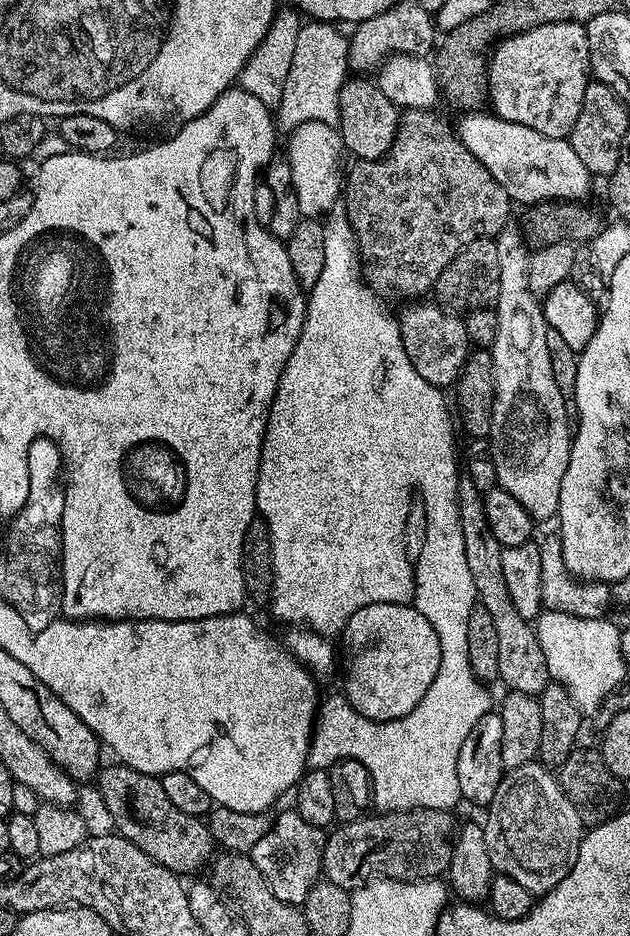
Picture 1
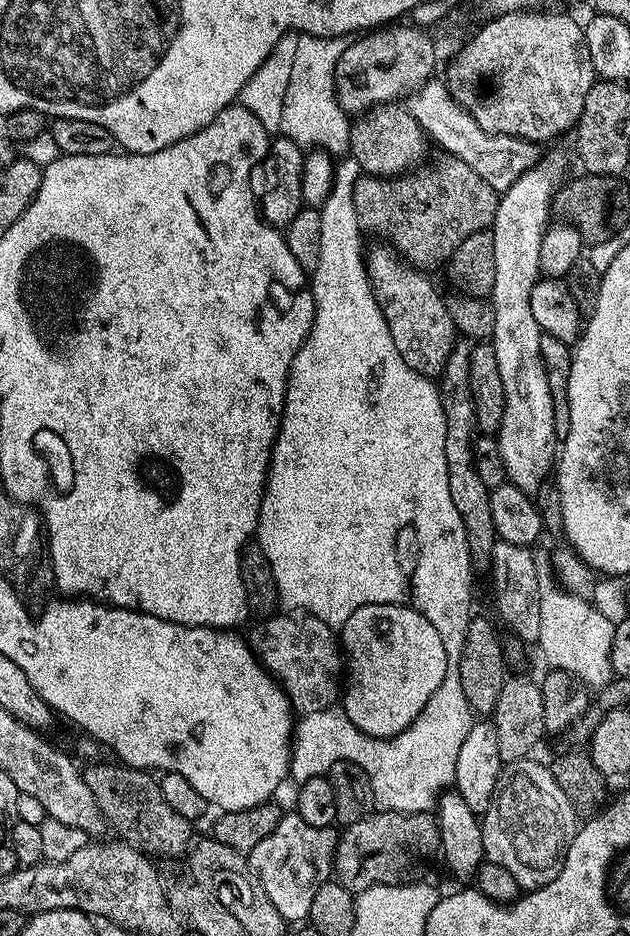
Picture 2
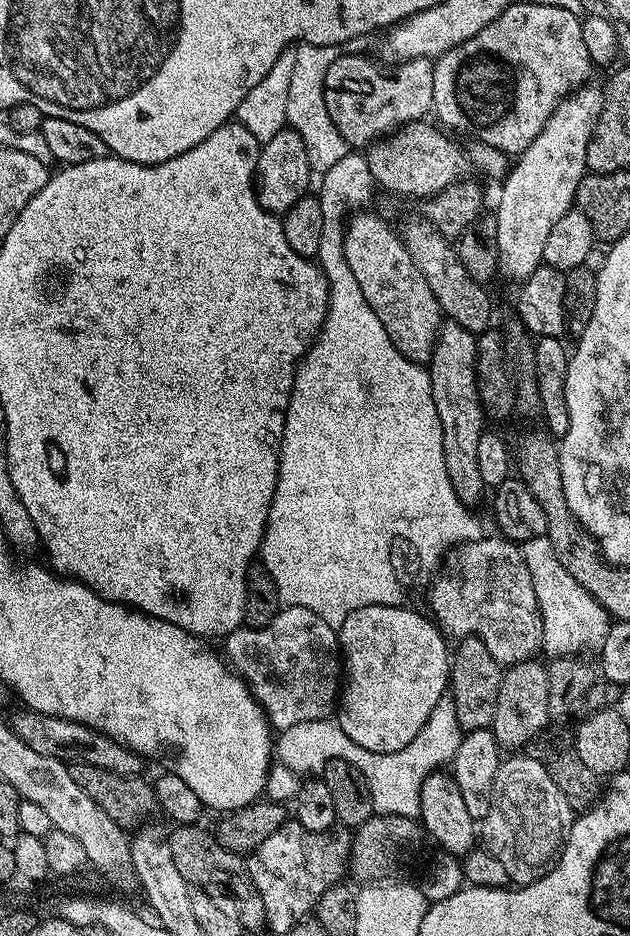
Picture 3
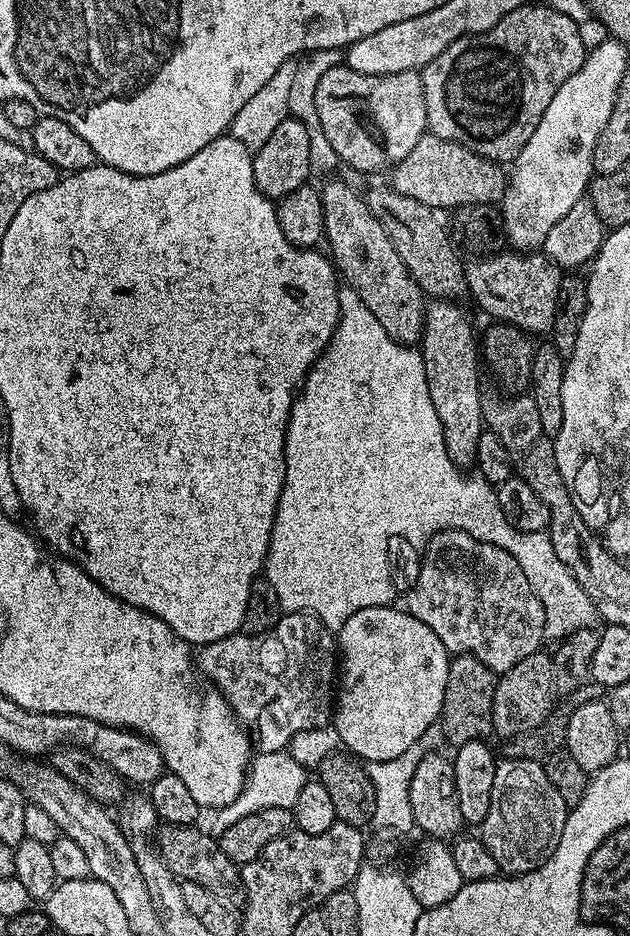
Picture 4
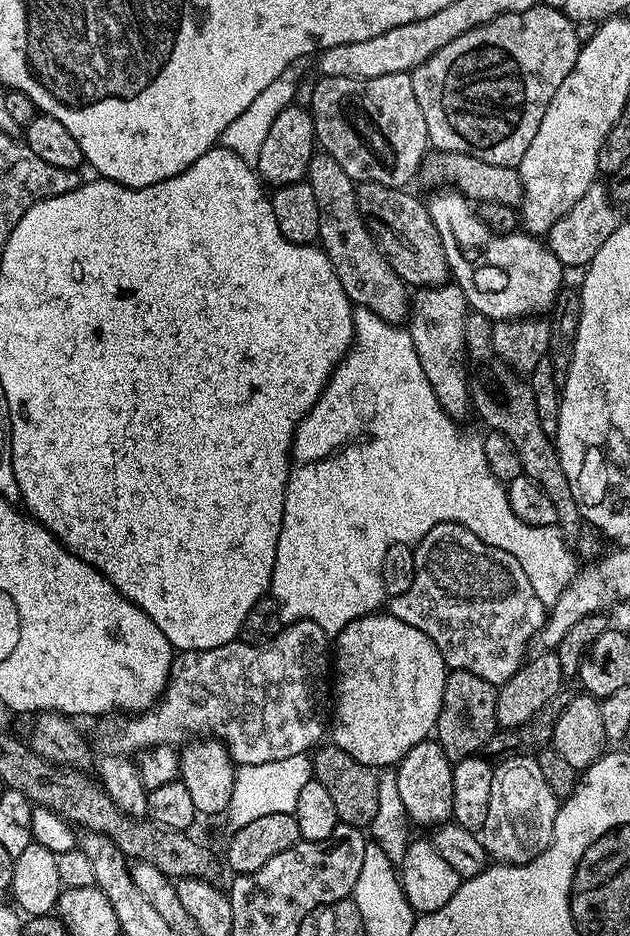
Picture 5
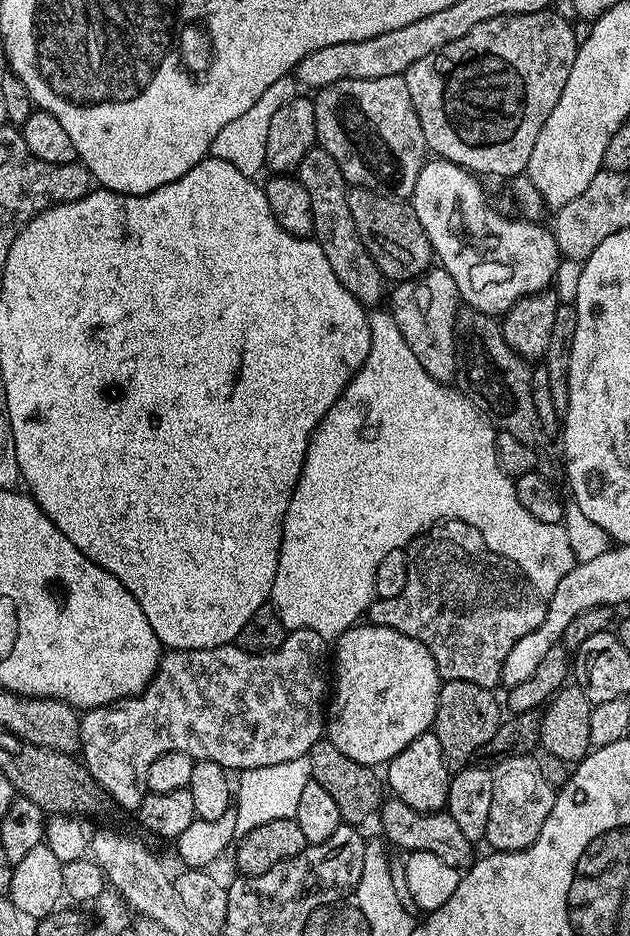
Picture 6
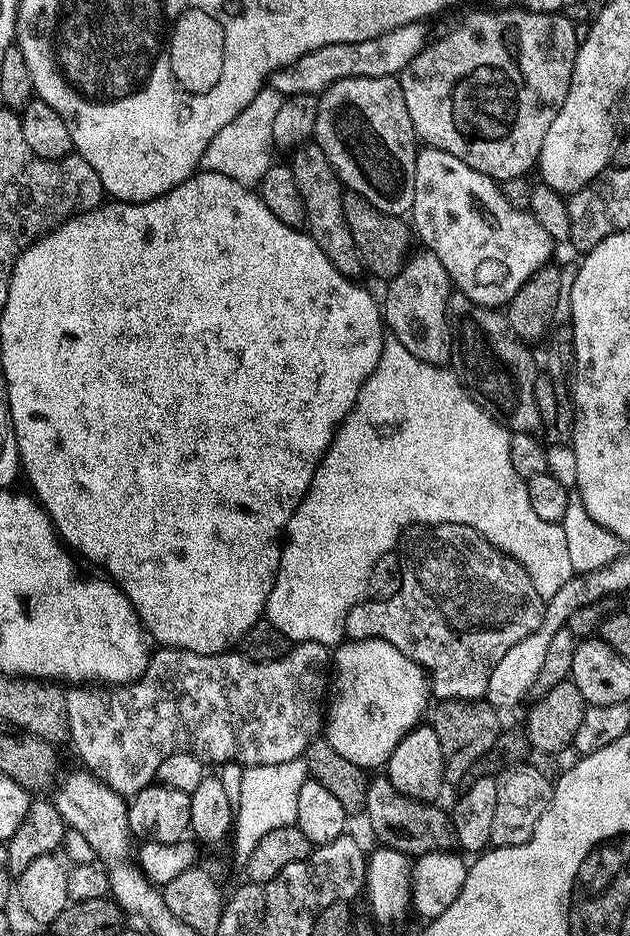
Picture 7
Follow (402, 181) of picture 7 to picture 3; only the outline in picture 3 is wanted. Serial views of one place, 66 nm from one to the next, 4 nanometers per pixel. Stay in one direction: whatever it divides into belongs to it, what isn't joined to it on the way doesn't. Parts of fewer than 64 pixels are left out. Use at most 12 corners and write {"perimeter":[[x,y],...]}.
{"perimeter":[[344,54],[326,109],[367,149],[432,107],[433,61]]}

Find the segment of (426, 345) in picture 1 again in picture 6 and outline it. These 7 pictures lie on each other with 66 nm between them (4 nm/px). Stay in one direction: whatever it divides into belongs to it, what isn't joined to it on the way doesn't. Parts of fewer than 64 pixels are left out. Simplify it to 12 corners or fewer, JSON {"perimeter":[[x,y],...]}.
{"perimeter":[[314,146],[298,178],[314,239],[338,282],[365,306],[386,278],[360,241],[338,162]]}

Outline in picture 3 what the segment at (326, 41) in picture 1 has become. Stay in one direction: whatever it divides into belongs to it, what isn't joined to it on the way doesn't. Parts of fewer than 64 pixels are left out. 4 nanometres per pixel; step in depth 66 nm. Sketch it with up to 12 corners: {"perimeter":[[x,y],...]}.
{"perimeter":[[299,43],[286,100],[287,125],[306,145],[315,175],[348,144],[325,102],[339,45]]}

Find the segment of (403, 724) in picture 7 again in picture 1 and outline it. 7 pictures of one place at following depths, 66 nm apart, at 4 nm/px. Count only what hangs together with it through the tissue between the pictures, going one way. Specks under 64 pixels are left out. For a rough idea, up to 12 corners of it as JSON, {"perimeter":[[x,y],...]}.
{"perimeter":[[412,604],[346,622],[342,695],[371,720],[410,714],[442,658]]}

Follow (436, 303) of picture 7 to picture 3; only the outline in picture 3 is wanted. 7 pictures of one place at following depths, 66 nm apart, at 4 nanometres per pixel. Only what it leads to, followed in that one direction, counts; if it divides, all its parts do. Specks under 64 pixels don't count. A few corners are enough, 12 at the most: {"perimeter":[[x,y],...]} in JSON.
{"perimeter":[[440,325],[426,367],[448,488],[486,493],[486,430],[470,330]]}

